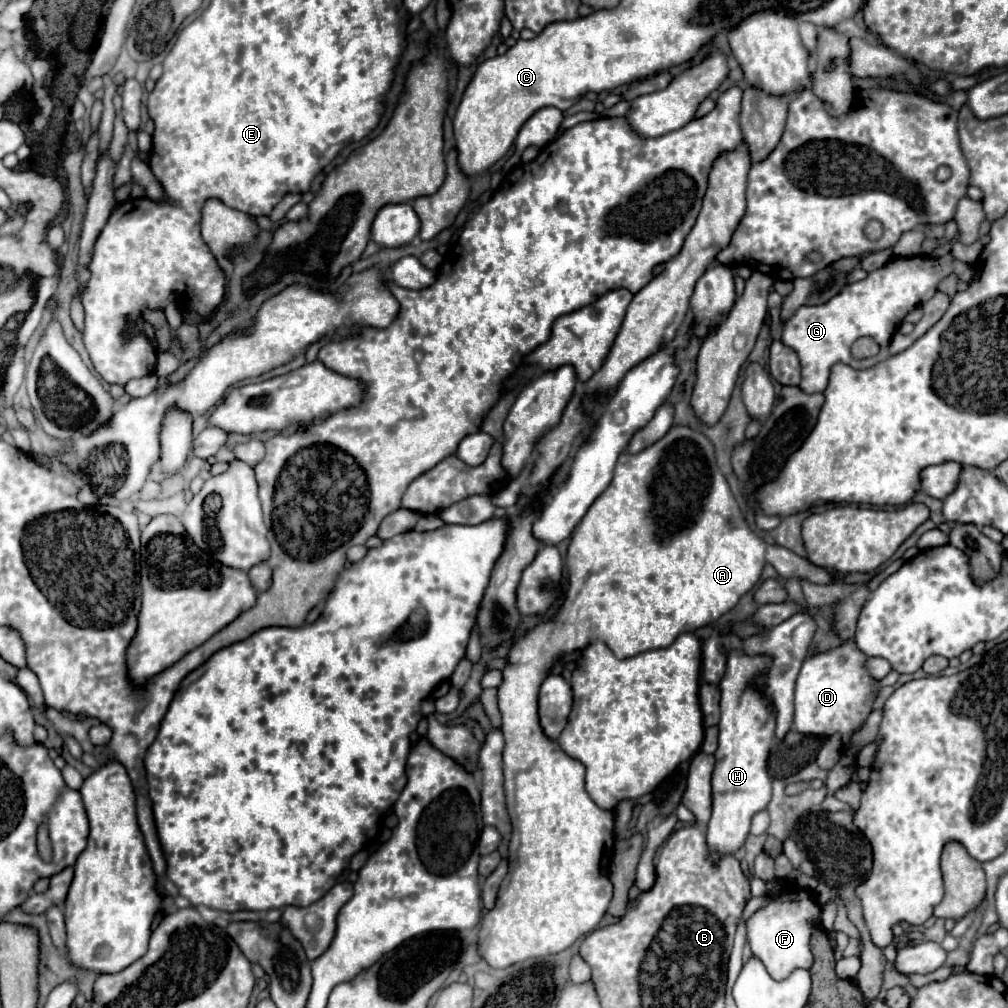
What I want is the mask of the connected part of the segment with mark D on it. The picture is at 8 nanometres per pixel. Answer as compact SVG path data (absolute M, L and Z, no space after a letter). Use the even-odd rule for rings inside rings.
M854 640L824 654L806 658L796 680L796 712L792 728L816 736L832 736L834 732L840 732L844 748L848 748L848 736L864 724L878 692L878 680L864 670L864 660L866 656L856 648Z

